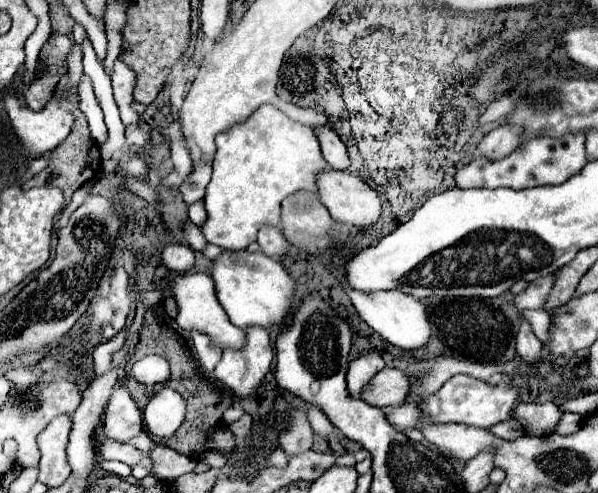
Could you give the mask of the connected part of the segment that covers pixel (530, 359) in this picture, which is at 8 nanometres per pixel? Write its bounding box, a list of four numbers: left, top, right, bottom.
[516,321,542,365]

